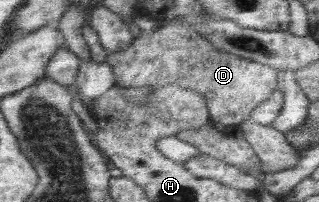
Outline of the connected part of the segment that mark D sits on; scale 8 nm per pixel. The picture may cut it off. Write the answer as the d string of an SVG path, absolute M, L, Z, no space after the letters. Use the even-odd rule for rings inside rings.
M183 20L169 22L150 34L140 33L129 48L107 55L106 63L113 67L119 86L179 85L201 93L207 99L211 121L236 126L249 119L250 114L278 88L277 69L214 48Z

